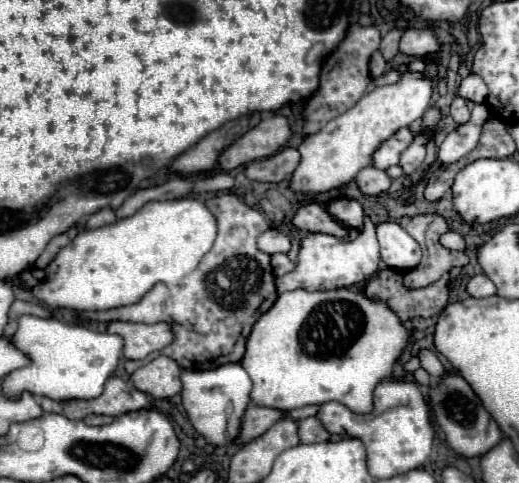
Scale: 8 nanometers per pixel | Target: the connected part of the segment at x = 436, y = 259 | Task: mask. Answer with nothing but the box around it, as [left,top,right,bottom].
[403,214,469,288]

